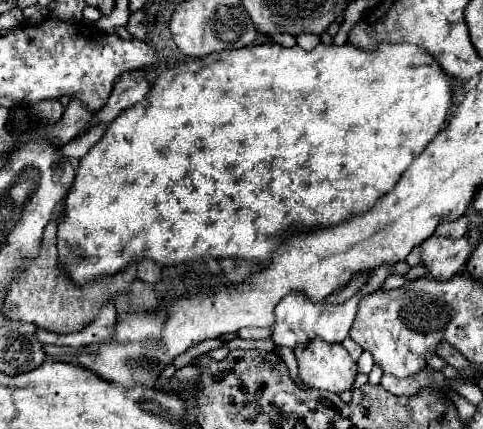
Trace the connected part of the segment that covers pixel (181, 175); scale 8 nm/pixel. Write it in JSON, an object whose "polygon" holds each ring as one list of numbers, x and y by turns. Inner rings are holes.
{"polygon":[[265,42,265,44,253,44,253,46,247,46,247,48,241,48,241,50,223,50,219,56,207,56,207,58,201,58,201,60,189,60,185,64,179,64,177,68,169,68,169,72,161,72,159,78,153,82,151,86,151,98,145,98,141,102,137,102,135,106,123,110,111,124,109,128,105,130,103,138,81,158,79,162,79,172,75,176,75,182,65,198,65,218,63,222,58,225,57,230,57,249,59,254,59,262,61,262,61,269,69,276,73,278,75,282,83,284,85,280,95,280,95,278,101,278,101,276,111,276,111,274,117,274,121,272,123,268,127,268,127,264,131,260,143,260,143,258,151,258,155,260,157,264,161,266,177,266,177,264,195,265,198,260,206,260,207,258,227,258,227,256,235,256,235,258,243,258,243,260,251,260,251,262,269,262,271,258,271,250,275,250,275,246,279,246,279,242,283,242,283,238,291,232,293,224,295,224,295,230,311,230,315,226,323,226,323,224,335,224,335,222,343,222,347,220,349,216,353,214,361,214,365,210,369,210,373,206,373,202,377,202,383,194,387,194,395,184,397,180,401,178,403,170,411,164,411,160,415,158,415,154,419,154,439,132,441,128,445,126,445,122,449,120,451,116,451,106,453,106,453,88,459,86,459,82,455,78,449,78,439,66,437,62,419,46,415,44,379,44,375,50,363,50,363,48,355,48,355,46,349,46,349,44,343,44,343,46,337,46,337,44,317,44,311,52,299,48,299,46,293,46,293,48,285,48,285,46,279,46,279,44,271,44,271,42]]}

